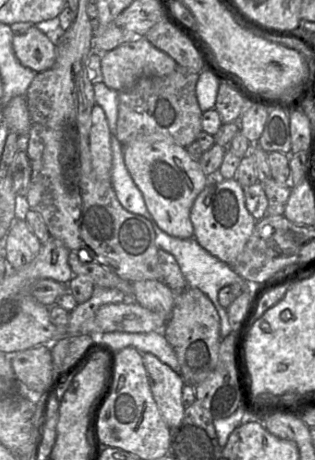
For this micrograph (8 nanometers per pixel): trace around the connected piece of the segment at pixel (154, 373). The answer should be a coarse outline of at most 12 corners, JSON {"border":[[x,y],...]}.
{"border":[[151,353],[142,359],[160,414],[177,427],[182,377]]}

